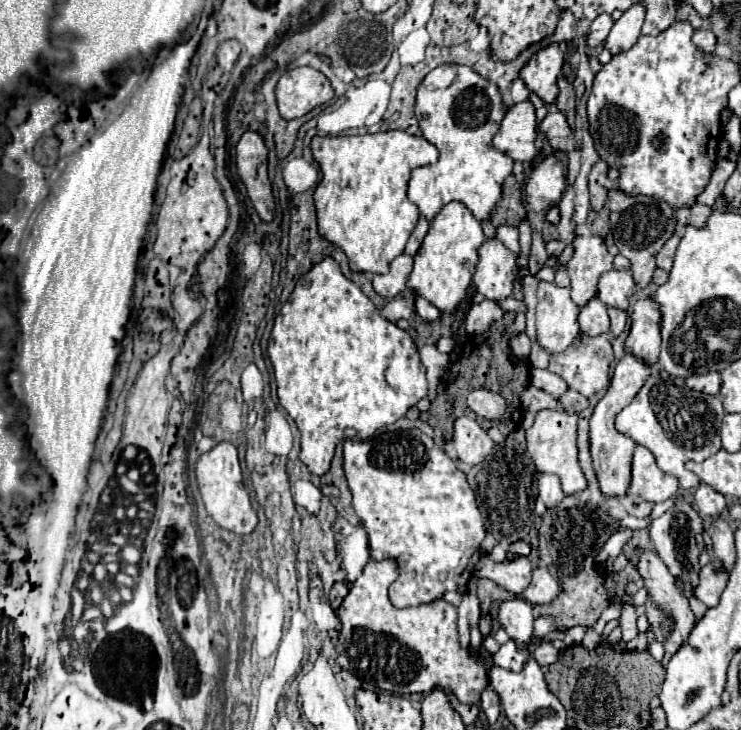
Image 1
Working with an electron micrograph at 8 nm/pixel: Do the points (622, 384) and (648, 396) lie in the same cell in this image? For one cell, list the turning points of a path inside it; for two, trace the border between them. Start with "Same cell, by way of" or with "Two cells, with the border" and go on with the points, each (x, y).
Two cells, with the border (636, 444), (633, 439), (617, 431), (615, 419), (635, 399), (655, 367)

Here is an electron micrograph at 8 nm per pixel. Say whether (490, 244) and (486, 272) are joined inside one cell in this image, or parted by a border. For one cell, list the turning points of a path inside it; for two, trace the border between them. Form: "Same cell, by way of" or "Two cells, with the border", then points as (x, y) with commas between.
Same cell, by way of (489, 258)

